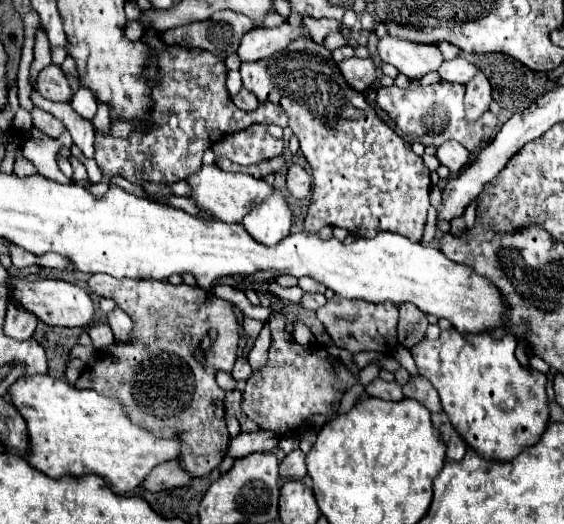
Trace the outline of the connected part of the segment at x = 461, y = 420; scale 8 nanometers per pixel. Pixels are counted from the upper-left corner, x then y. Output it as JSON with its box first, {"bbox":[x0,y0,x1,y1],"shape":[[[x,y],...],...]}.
{"bbox":[410,327,548,459],"shape":[[[450,327],[440,333],[438,339],[424,339],[410,349],[418,371],[432,381],[436,387],[442,409],[450,417],[456,431],[464,441],[476,449],[486,459],[512,459],[520,449],[534,445],[546,429],[548,423],[548,397],[546,397],[546,377],[536,369],[526,369],[514,357],[516,337],[504,335],[502,339],[492,337],[490,333],[460,333]]]}

